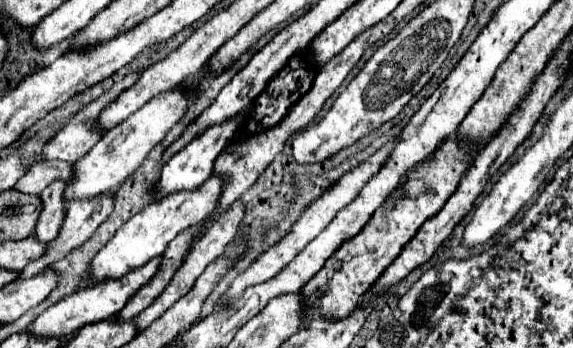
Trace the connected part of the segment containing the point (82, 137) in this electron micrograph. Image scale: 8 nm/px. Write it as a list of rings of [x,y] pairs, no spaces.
[[[139,72],[127,74],[123,80],[115,82],[109,92],[105,92],[103,96],[99,96],[97,100],[93,100],[91,104],[81,108],[77,114],[73,114],[67,120],[67,124],[63,124],[55,132],[51,142],[45,144],[43,160],[57,158],[57,160],[65,160],[65,162],[73,164],[75,160],[79,160],[79,156],[83,156],[83,152],[89,152],[95,146],[95,140],[99,140],[99,134],[93,132],[93,122],[99,116],[101,108],[105,108],[111,100],[115,100],[115,96],[119,96],[119,92],[133,86],[137,78],[139,78]]]

